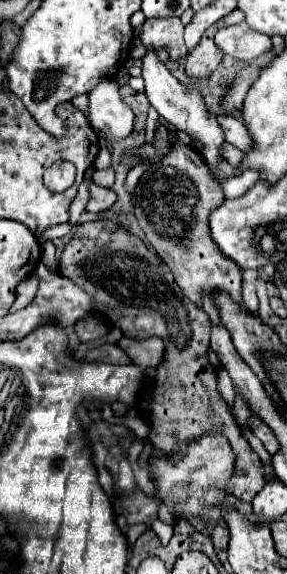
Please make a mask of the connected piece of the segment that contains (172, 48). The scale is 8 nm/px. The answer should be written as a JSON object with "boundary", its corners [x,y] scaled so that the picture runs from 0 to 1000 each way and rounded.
{"boundary":[[[624,30],[512,33],[491,47],[491,75],[512,85],[582,85],[589,103],[652,99],[659,85],[638,71],[638,40]]]}

